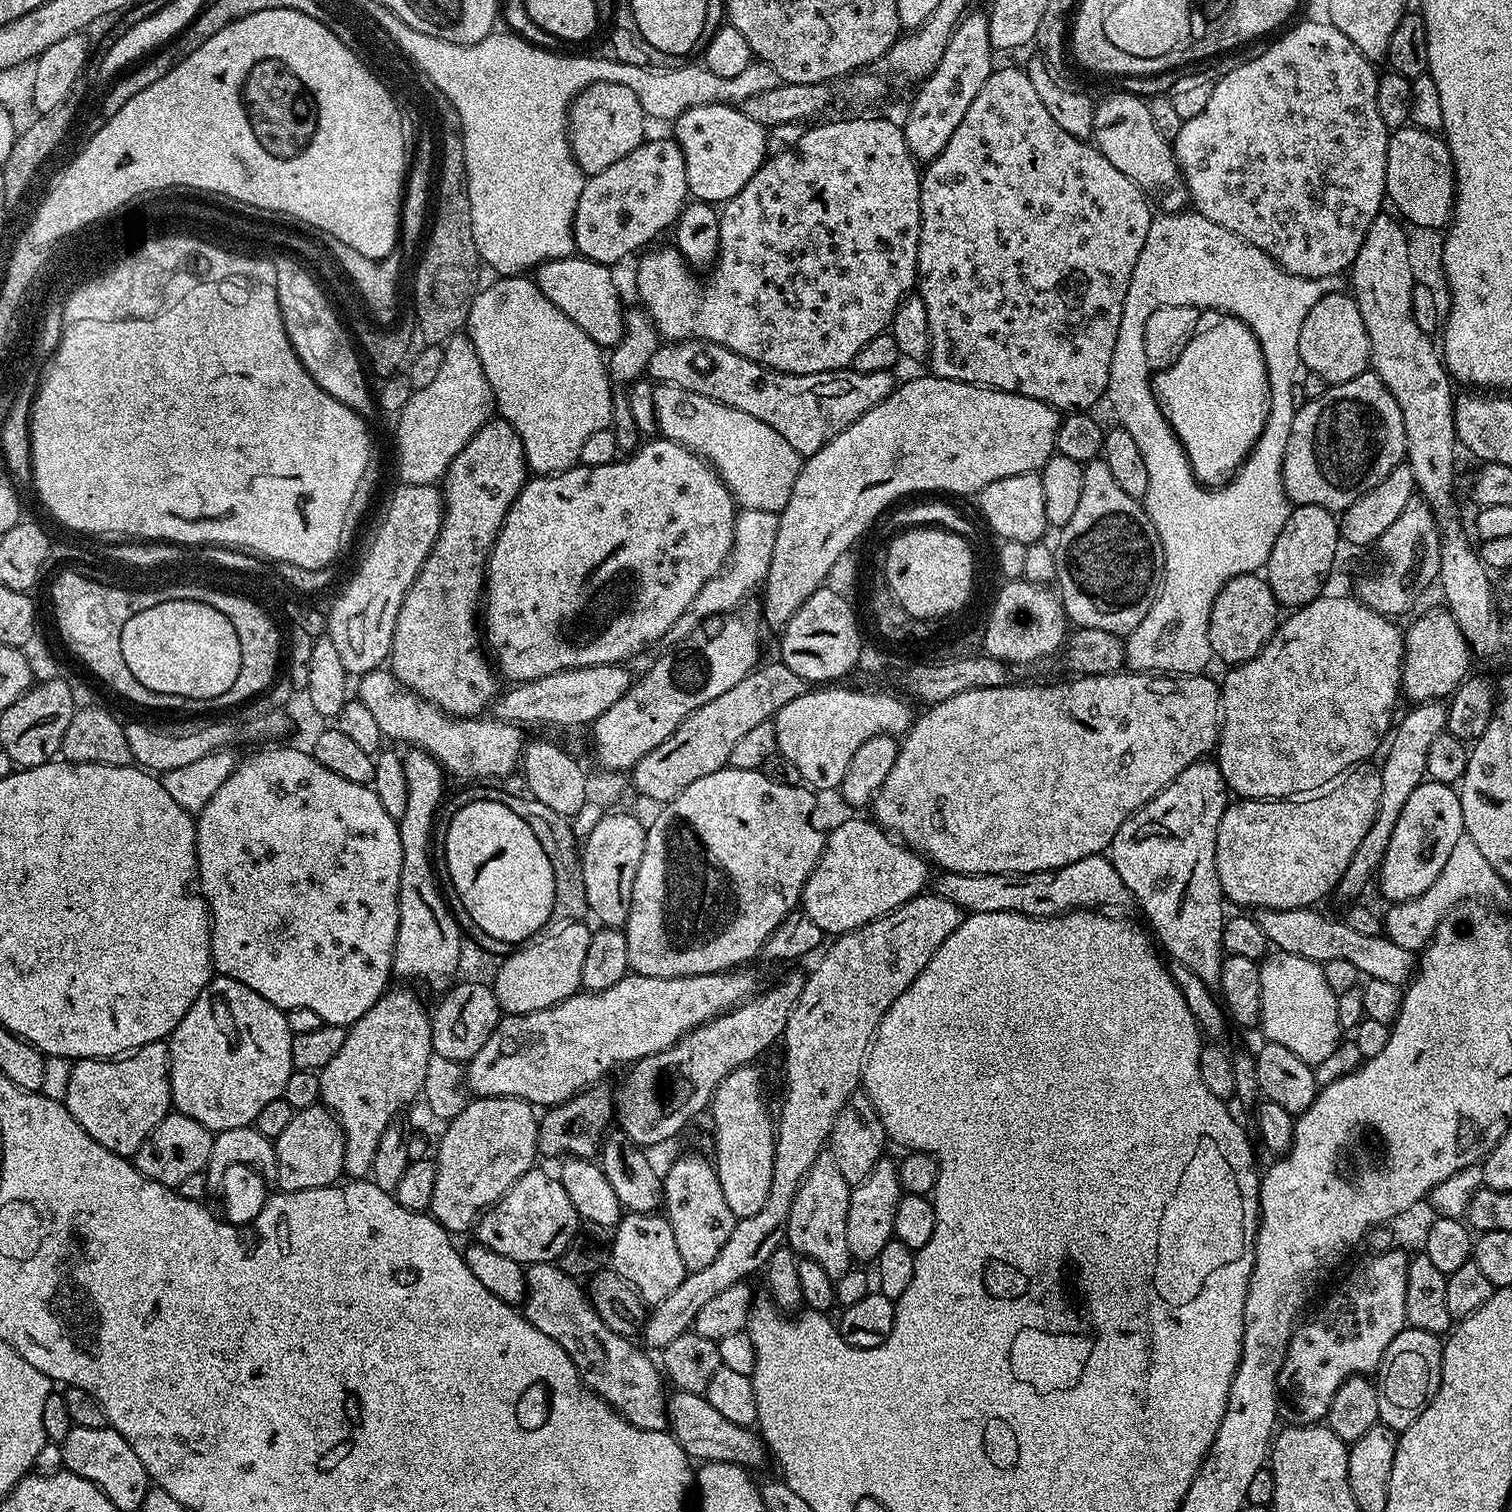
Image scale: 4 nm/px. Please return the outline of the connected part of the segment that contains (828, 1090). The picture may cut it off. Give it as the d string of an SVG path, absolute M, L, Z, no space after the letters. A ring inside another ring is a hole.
M921 894L913 898L913 900L907 900L904 904L900 904L892 912L888 912L885 916L880 916L877 920L872 920L868 924L863 924L861 928L855 928L852 932L846 932L842 936L835 937L831 941L832 945L829 943L823 949L823 952L825 951L824 957L817 962L816 969L812 973L810 971L807 973L804 989L794 1006L794 1010L790 1014L790 1018L786 1022L786 1030L782 1037L782 1045L784 1044L784 1080L788 1083L788 1093L784 1096L784 1105L781 1106L780 1116L778 1112L778 1119L774 1124L776 1149L774 1150L774 1178L770 1178L770 1194L766 1197L762 1210L758 1210L758 1214L754 1214L751 1218L737 1219L734 1230L730 1230L730 1238L726 1238L726 1246L722 1246L722 1250L718 1250L718 1258L714 1258L714 1262L710 1262L710 1266L704 1266L702 1270L688 1272L684 1277L684 1281L678 1286L678 1290L674 1290L674 1294L666 1294L664 1301L661 1304L655 1305L647 1313L642 1325L642 1336L644 1332L642 1344L645 1349L664 1349L670 1342L678 1338L679 1335L688 1332L696 1323L698 1310L702 1310L702 1306L706 1306L706 1302L710 1302L710 1298L714 1298L714 1294L722 1294L722 1290L726 1290L726 1286L734 1286L752 1278L748 1276L754 1275L759 1268L761 1271L767 1265L768 1259L774 1254L774 1250L781 1247L782 1229L787 1225L790 1206L794 1202L794 1194L798 1190L798 1186L804 1181L804 1176L810 1170L810 1166L814 1166L814 1162L825 1151L832 1134L832 1128L836 1125L838 1117L840 1117L840 1111L845 1108L854 1093L861 1087L864 1075L864 1062L868 1058L868 1049L872 1047L872 1042L876 1038L876 1031L886 1014L886 1010L890 1010L890 1006L894 1006L894 1002L898 998L898 994L902 994L902 990L906 990L910 986L910 982L914 982L914 978L918 978L918 974L922 974L926 962L930 962L930 958L938 950L938 946L942 946L942 942L946 942L946 938L950 938L950 934L954 934L954 930L958 930L958 926L963 922L965 915L966 913L963 908L954 906L954 902L946 902L946 898L935 894Z

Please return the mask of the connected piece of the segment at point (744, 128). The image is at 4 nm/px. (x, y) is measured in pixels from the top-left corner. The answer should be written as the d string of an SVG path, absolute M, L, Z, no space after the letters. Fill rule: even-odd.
M728 102L688 108L675 120L674 128L674 139L686 162L689 197L713 206L737 196L769 155L768 129Z

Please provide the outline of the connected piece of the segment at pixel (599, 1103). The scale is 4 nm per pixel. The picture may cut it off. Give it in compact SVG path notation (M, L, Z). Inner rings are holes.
M589 1086L561 1104L553 1104L538 1120L538 1152L541 1157L592 1158L599 1153L602 1141L614 1120L614 1100L604 1086Z

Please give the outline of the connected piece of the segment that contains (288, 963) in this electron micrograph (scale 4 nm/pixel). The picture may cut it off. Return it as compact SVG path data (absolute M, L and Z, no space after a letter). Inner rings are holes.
M272 746L261 747L264 748L261 752L256 752L253 756L246 757L245 760L241 759L237 763L235 770L230 774L230 778L226 778L226 782L222 782L222 786L218 786L218 790L214 790L214 796L210 798L210 802L206 802L206 806L198 813L194 820L196 825L196 870L200 881L200 891L204 893L204 899L210 913L212 967L219 975L226 978L234 978L238 982L242 982L242 986L250 986L250 990L254 990L254 994L262 994L262 998L266 998L266 1002L270 1002L276 1008L289 1010L305 1007L306 1010L314 1010L318 1014L318 1018L323 1020L323 1023L350 1026L358 1018L362 1018L362 1014L366 1014L366 1010L370 1010L370 1006L374 1006L378 1002L378 998L384 995L386 989L389 987L388 976L391 977L393 975L392 951L396 945L398 922L400 921L400 911L398 910L400 875L402 874L402 838L400 837L400 826L398 821L390 818L390 814L386 814L386 806L382 806L382 802L378 802L378 794L369 785L350 782L350 778L342 778L342 774L334 774L334 770L326 770L326 766L322 766L322 762L318 762L313 758L311 751L304 749L303 752L300 748L268 747Z

